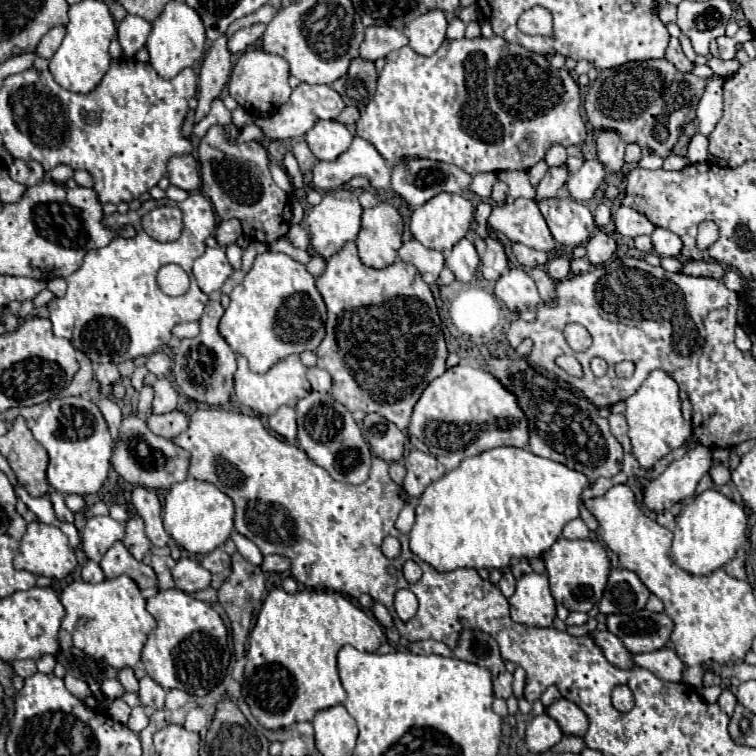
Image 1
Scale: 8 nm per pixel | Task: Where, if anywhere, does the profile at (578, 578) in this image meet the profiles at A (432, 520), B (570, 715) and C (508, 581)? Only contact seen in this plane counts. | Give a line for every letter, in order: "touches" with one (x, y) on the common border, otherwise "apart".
A: touches (552, 545)
B: apart
C: apart

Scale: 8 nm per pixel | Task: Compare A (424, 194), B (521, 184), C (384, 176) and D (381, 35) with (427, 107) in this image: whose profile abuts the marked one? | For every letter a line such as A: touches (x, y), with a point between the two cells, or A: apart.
A: touches (435, 160)
B: touches (511, 170)
C: touches (374, 147)
D: touches (396, 49)

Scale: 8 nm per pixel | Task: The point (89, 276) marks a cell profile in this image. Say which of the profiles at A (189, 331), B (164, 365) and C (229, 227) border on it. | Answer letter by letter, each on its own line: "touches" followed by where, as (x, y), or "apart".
A: touches (182, 323)
B: touches (154, 352)
C: touches (216, 228)

